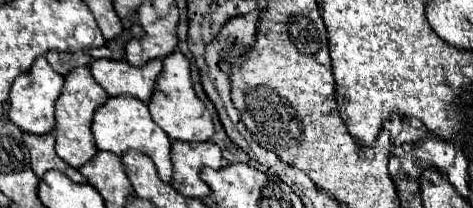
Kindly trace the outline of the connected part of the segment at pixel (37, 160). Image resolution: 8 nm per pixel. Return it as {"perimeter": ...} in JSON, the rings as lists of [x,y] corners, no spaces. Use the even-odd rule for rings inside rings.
{"perimeter":[[[25,132],[23,138],[25,138],[25,146],[31,150],[31,168],[39,178],[47,170],[59,170],[59,172],[67,174],[73,182],[87,182],[87,178],[79,170],[73,170],[69,164],[65,164],[57,156],[57,152],[55,152],[55,136],[53,134],[37,136],[37,134]]]}

